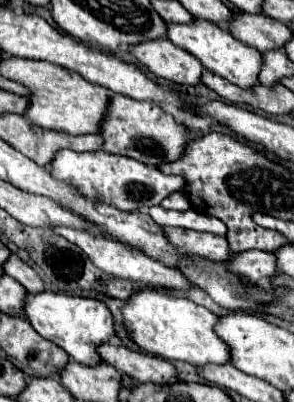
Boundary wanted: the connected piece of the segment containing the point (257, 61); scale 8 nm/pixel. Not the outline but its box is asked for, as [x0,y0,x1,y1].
[167,19,263,89]

